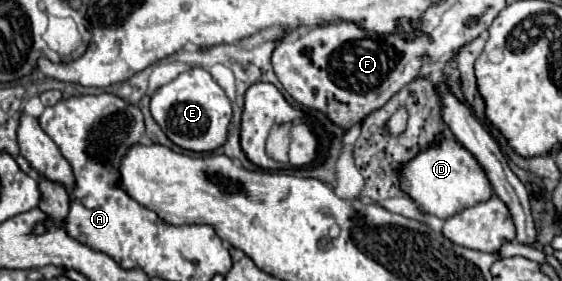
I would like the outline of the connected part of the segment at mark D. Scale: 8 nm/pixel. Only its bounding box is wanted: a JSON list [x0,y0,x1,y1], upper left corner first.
[402,138,492,218]

